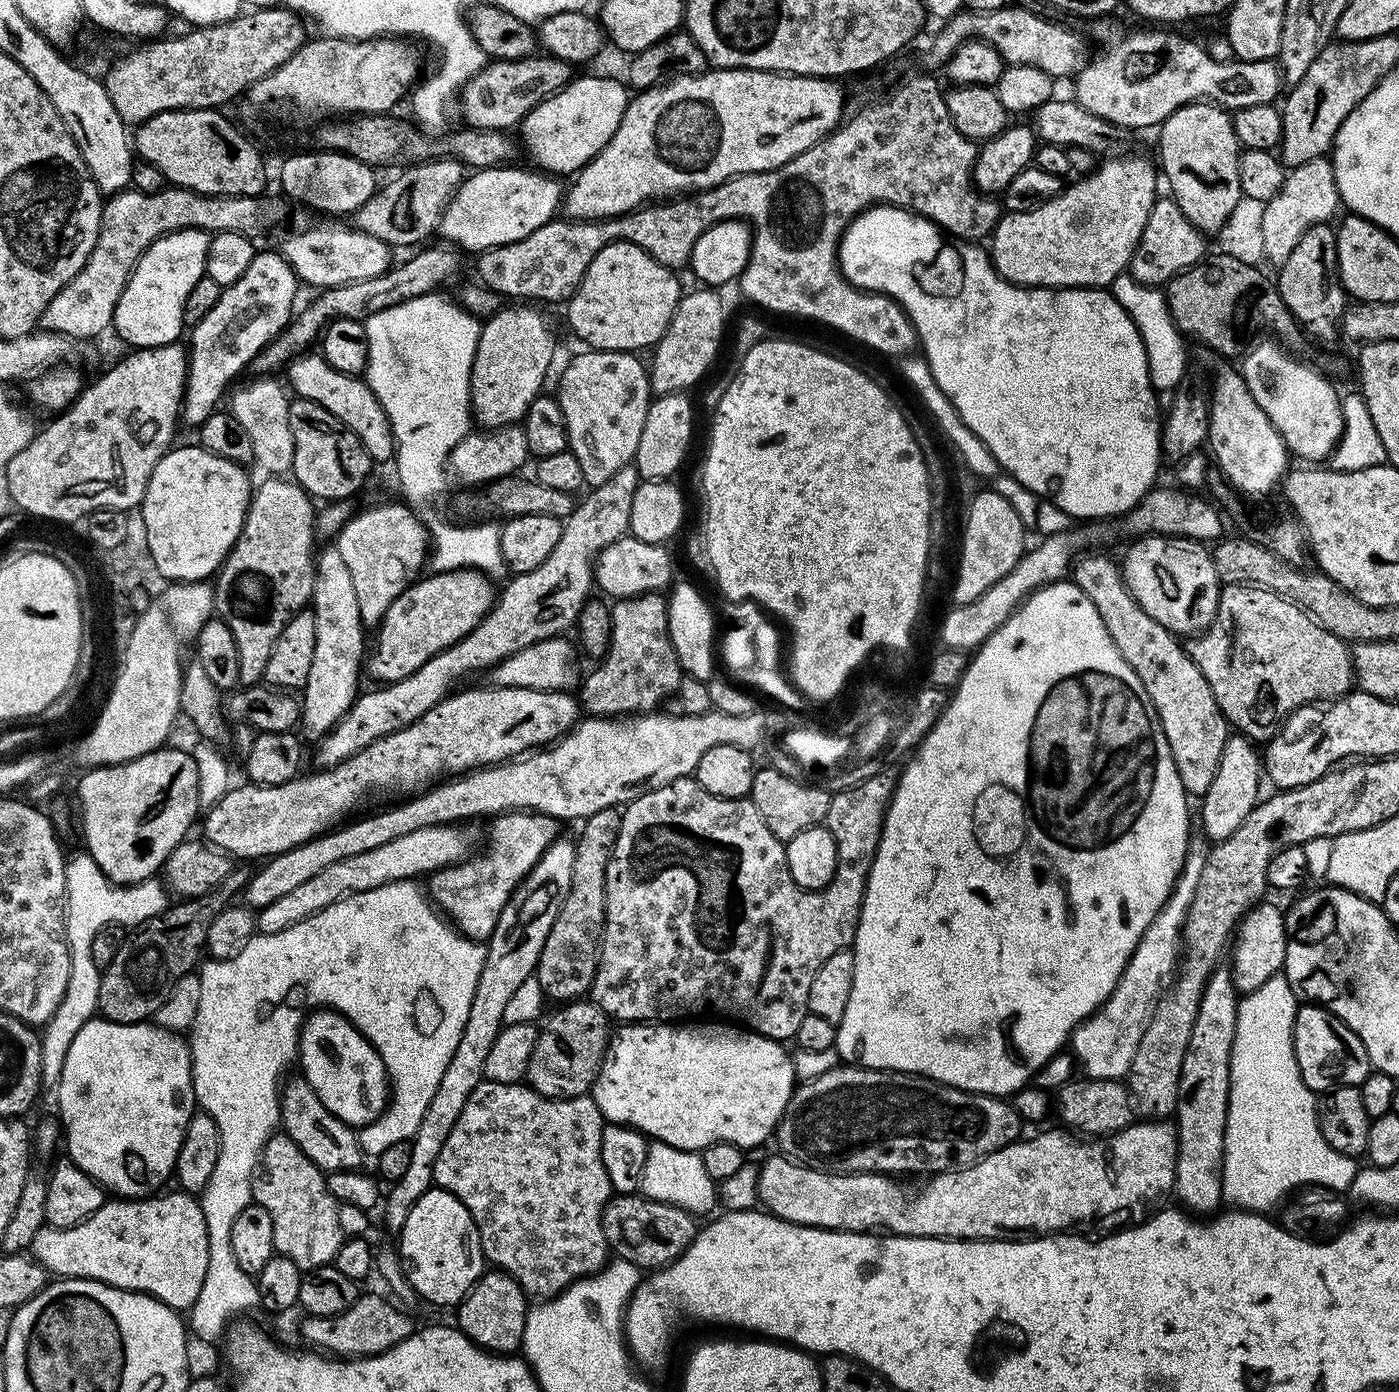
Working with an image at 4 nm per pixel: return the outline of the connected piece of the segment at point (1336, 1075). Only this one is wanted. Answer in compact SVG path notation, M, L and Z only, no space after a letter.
M1308 1002L1297 1007L1292 1027L1292 1045L1302 1082L1306 1082L1314 1094L1323 1094L1337 1086L1358 1086L1373 1071L1366 1046L1362 1046L1358 1034L1334 1013L1315 1003Z

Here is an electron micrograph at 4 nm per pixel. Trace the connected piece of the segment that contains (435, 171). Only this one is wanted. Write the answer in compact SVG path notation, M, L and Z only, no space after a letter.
M447 158L416 162L405 168L408 169L394 177L385 188L384 185L377 187L375 194L354 213L355 227L366 234L374 234L374 238L382 238L382 242L397 249L407 244L423 245L429 239L427 236L439 229L442 214L466 175L459 160Z

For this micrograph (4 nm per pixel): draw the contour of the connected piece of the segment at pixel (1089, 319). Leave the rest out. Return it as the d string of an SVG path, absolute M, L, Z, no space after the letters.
M882 204L867 208L852 219L840 238L838 263L840 273L855 288L864 292L879 292L889 296L910 318L916 331L919 351L927 361L933 378L949 399L965 426L981 439L993 458L1007 475L1030 489L1041 501L1053 500L1068 516L1077 516L1080 522L1108 522L1119 518L1142 502L1144 495L1157 483L1156 475L1162 465L1162 412L1156 409L1158 393L1152 387L1146 366L1146 350L1134 322L1118 306L1111 291L1103 288L1026 288L1011 284L992 267L992 258L976 242L957 242L949 238L935 222L918 216L907 208L893 208Z

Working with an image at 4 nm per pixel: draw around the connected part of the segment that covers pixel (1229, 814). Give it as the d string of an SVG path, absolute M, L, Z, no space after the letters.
M1243 734L1229 735L1226 746L1222 750L1222 758L1218 762L1218 774L1214 774L1214 782L1210 782L1210 790L1199 801L1200 822L1204 826L1203 835L1209 841L1219 842L1230 838L1242 822L1246 822L1246 814L1254 810L1261 799L1260 776L1262 780L1262 756L1257 745Z

